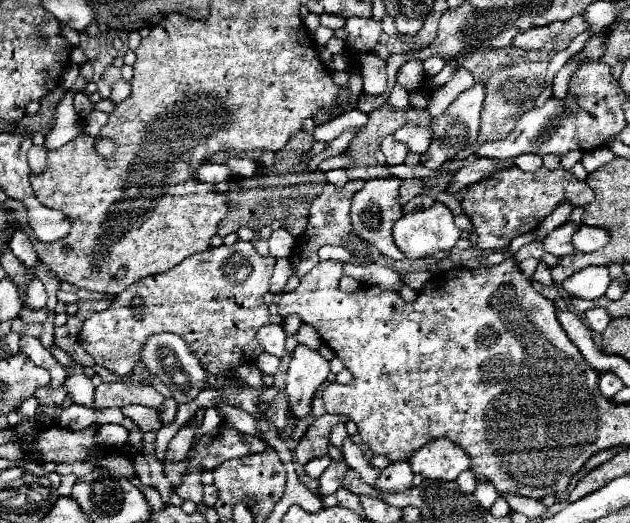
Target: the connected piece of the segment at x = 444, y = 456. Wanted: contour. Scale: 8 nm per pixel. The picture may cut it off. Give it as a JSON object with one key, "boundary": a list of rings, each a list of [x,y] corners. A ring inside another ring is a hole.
{"boundary":[[[431,439],[409,459],[411,471],[427,479],[455,481],[457,475],[471,467],[471,457],[449,439]]]}

